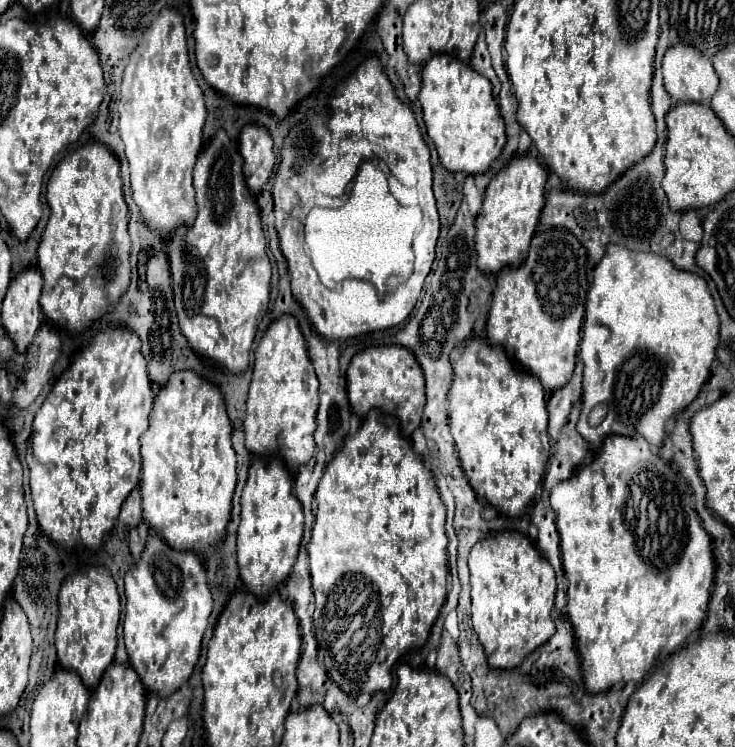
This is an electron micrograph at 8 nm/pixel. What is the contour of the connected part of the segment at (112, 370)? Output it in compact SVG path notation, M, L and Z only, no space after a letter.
M125 327L99 333L57 379L45 403L35 413L33 435L25 457L31 473L31 495L39 527L49 535L51 543L65 549L77 545L87 549L101 547L103 535L115 527L123 501L139 483L139 441L149 427L151 405L153 391L141 355L141 341Z

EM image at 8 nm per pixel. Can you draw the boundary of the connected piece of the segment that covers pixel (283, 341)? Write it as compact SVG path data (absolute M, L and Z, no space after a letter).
M283 315L269 325L255 349L253 379L245 405L245 447L257 457L279 457L287 463L291 475L305 465L315 451L315 421L319 403L319 381L307 355L305 339L297 321Z

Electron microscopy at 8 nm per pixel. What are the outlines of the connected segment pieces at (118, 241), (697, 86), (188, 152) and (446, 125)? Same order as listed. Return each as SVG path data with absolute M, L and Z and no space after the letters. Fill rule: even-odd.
M89 143L79 149L75 155L65 157L51 173L47 185L47 201L51 207L51 217L43 231L39 251L37 251L37 267L43 275L41 289L41 311L51 325L63 327L71 333L87 329L95 321L99 321L105 313L113 311L119 303L121 295L129 287L131 279L131 237L127 231L127 203L123 199L119 161L103 143Z
M679 43L669 47L663 57L663 83L677 101L709 105L719 79L711 61L701 51Z
M163 9L159 17L151 23L151 27L143 33L143 39L137 45L137 49L131 53L121 83L119 113L119 129L129 161L133 201L137 203L145 225L151 227L151 231L157 231L161 239L167 239L177 227L191 227L193 219L197 217L191 171L195 167L197 155L203 149L203 125L207 115L203 91L197 85L197 79L193 77L189 65L183 17L175 9Z
M439 53L423 65L423 85L419 101L423 105L423 121L429 137L437 145L441 165L451 173L481 175L501 155L507 135L499 107L493 97L489 79L477 75L469 63Z

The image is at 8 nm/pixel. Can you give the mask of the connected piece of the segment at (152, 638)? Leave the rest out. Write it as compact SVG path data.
M151 531L141 561L125 575L125 597L123 637L129 665L141 675L147 691L169 697L189 681L213 609L203 561L195 553L173 551Z

